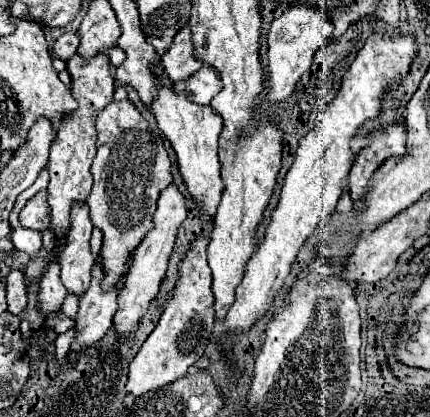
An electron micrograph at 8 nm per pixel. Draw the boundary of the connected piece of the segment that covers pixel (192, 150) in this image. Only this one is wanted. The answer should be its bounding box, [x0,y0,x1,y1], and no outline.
[151,67,223,219]

